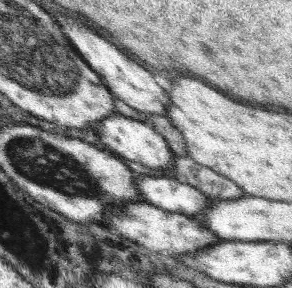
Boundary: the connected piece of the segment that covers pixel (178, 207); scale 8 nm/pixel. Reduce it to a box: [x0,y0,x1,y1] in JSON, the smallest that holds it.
[135,175,210,218]

